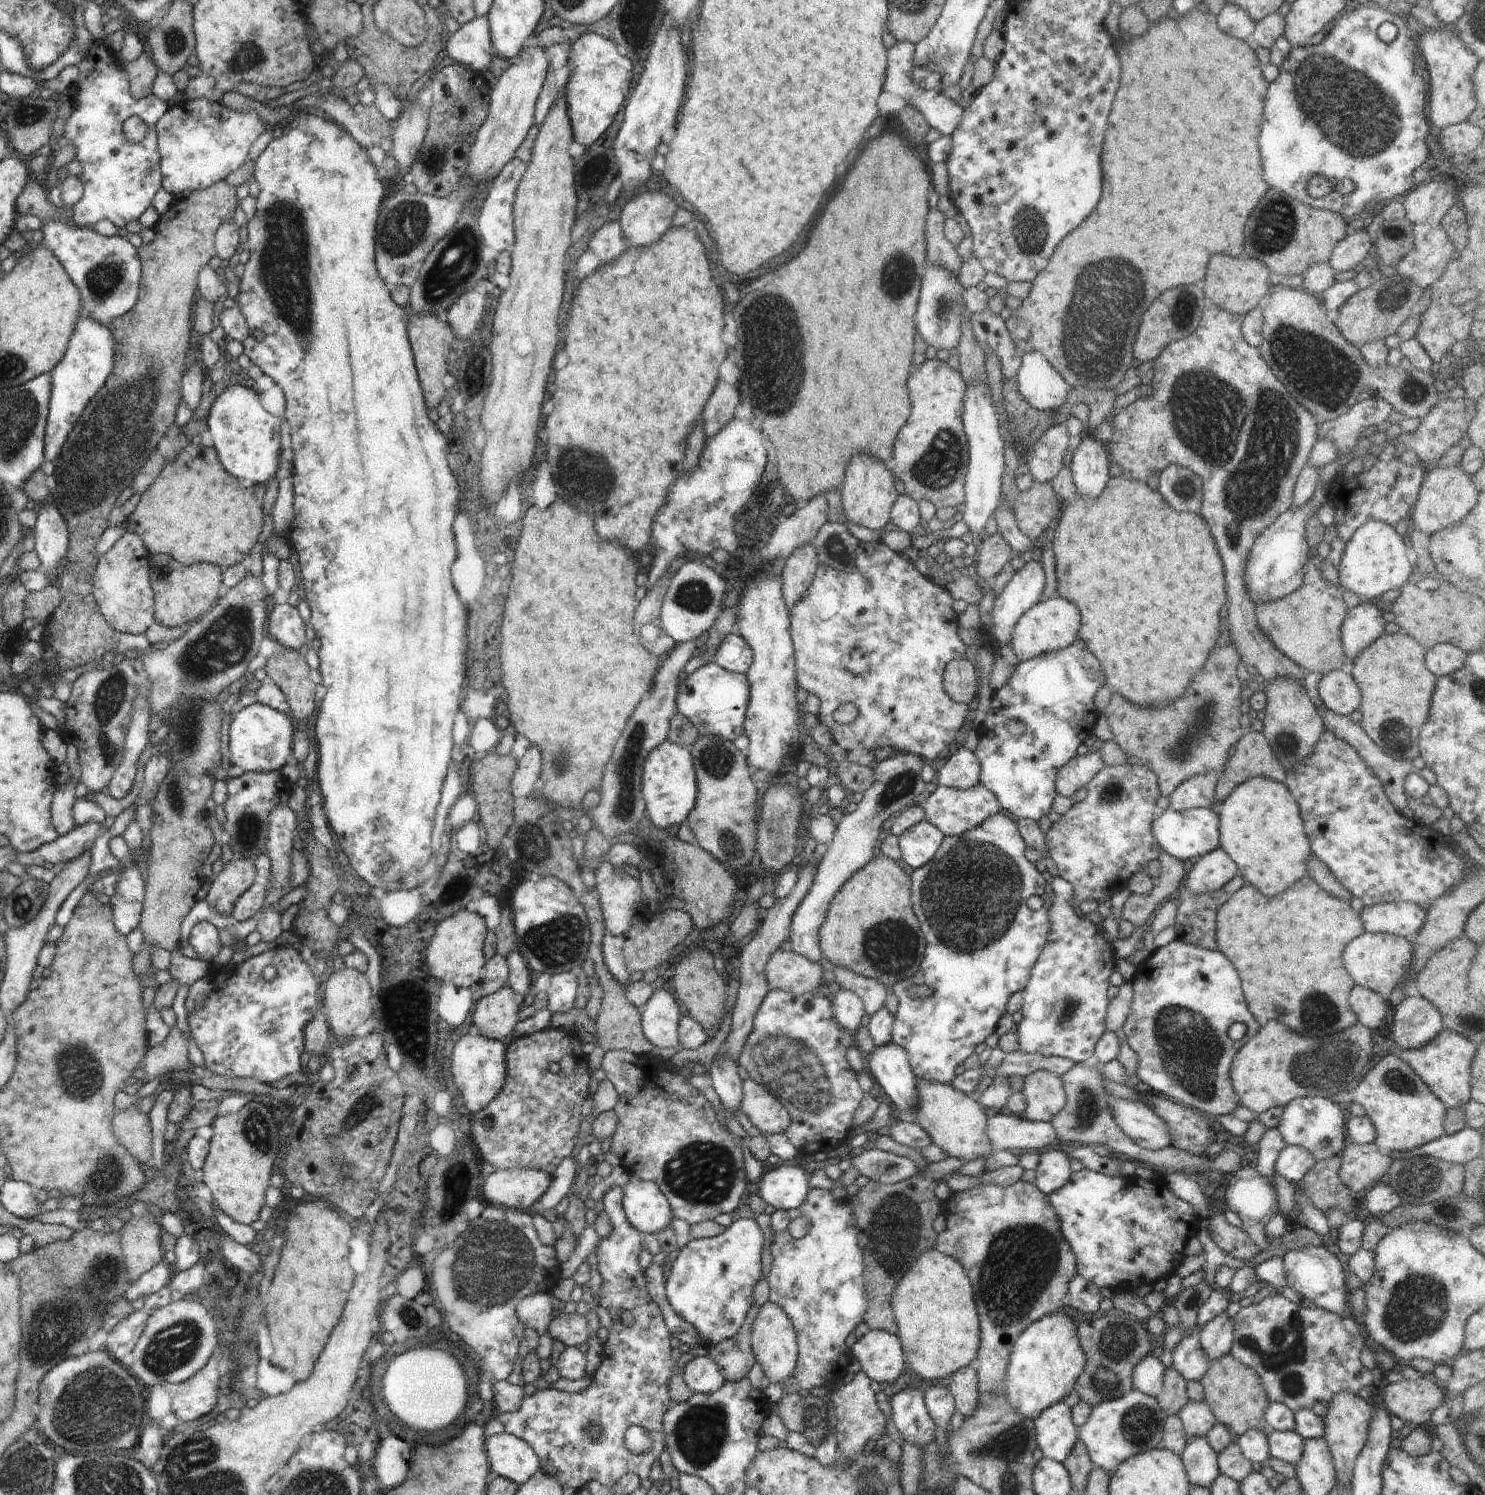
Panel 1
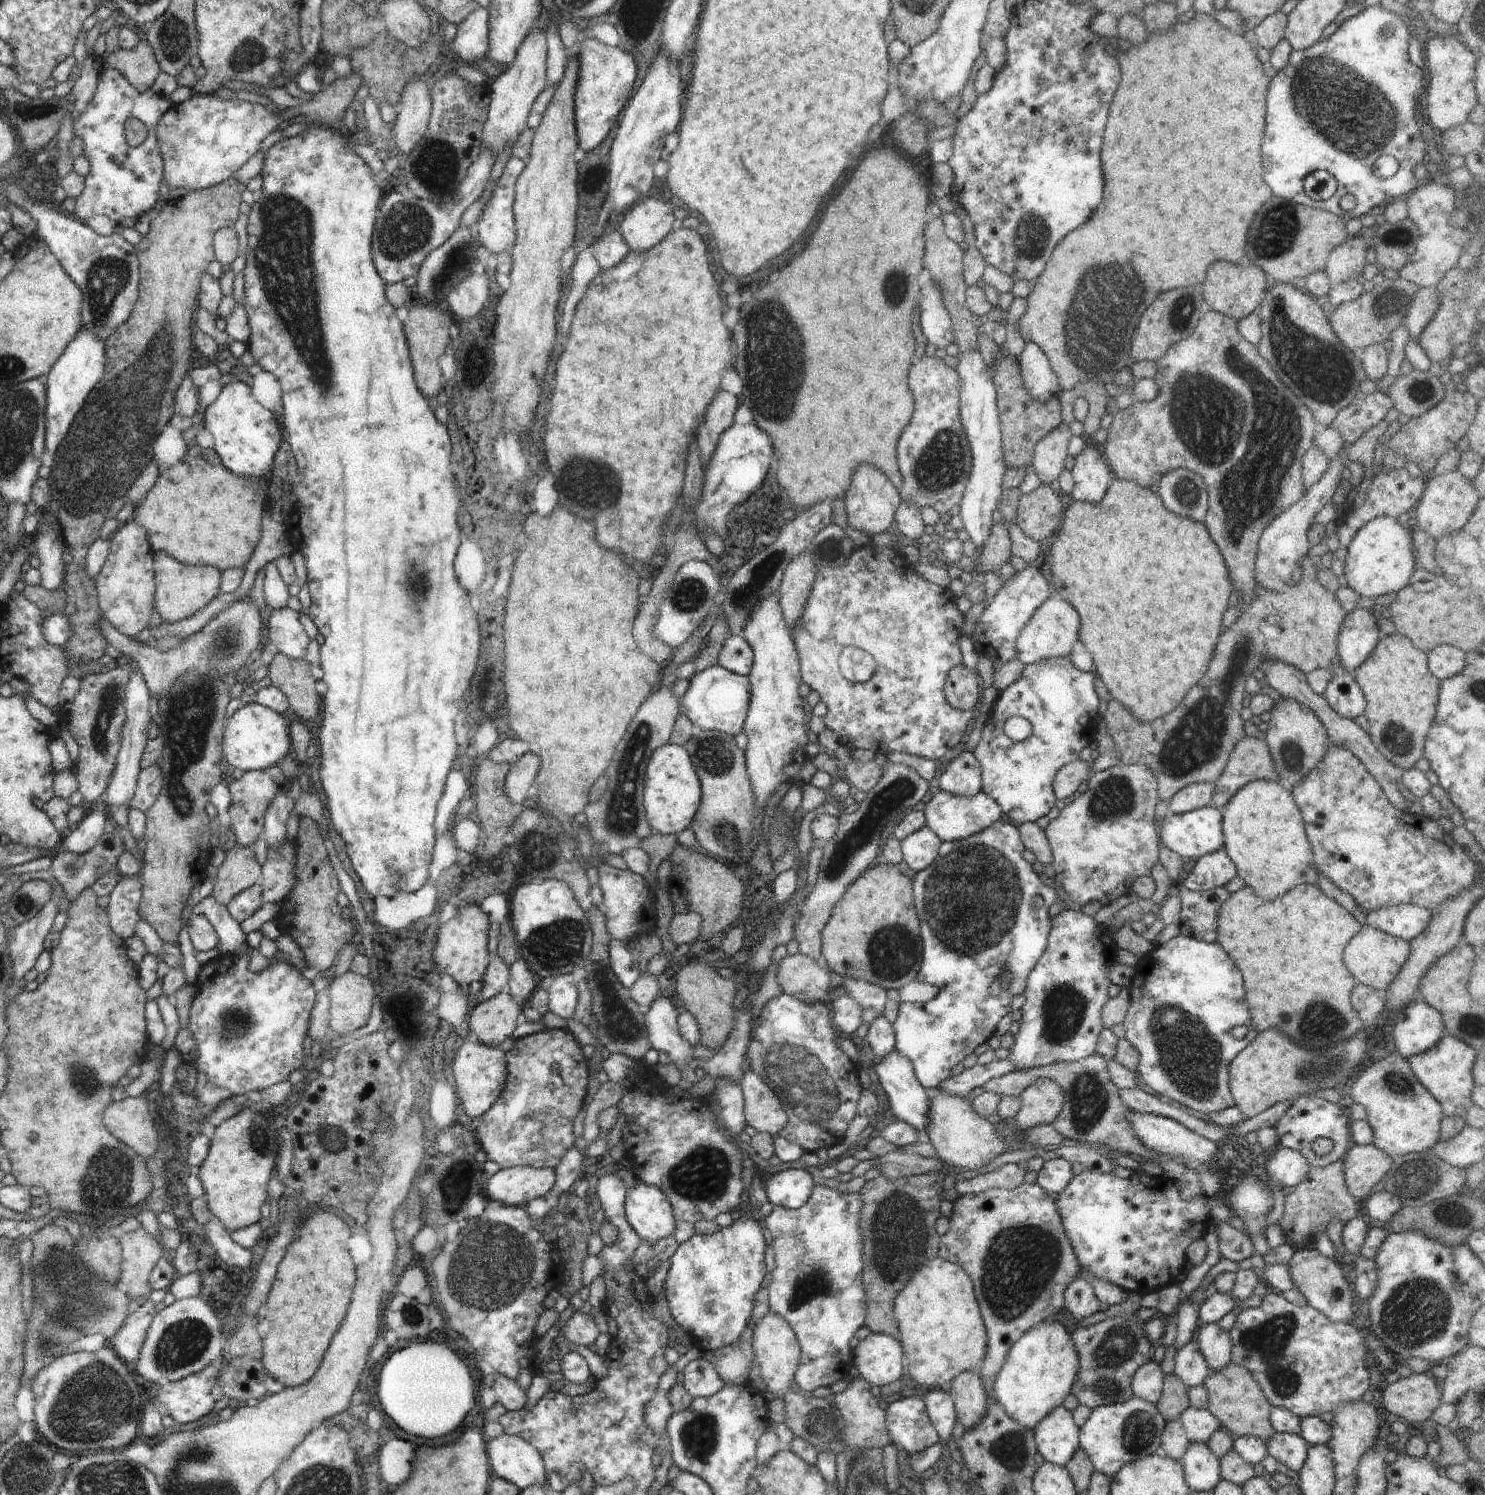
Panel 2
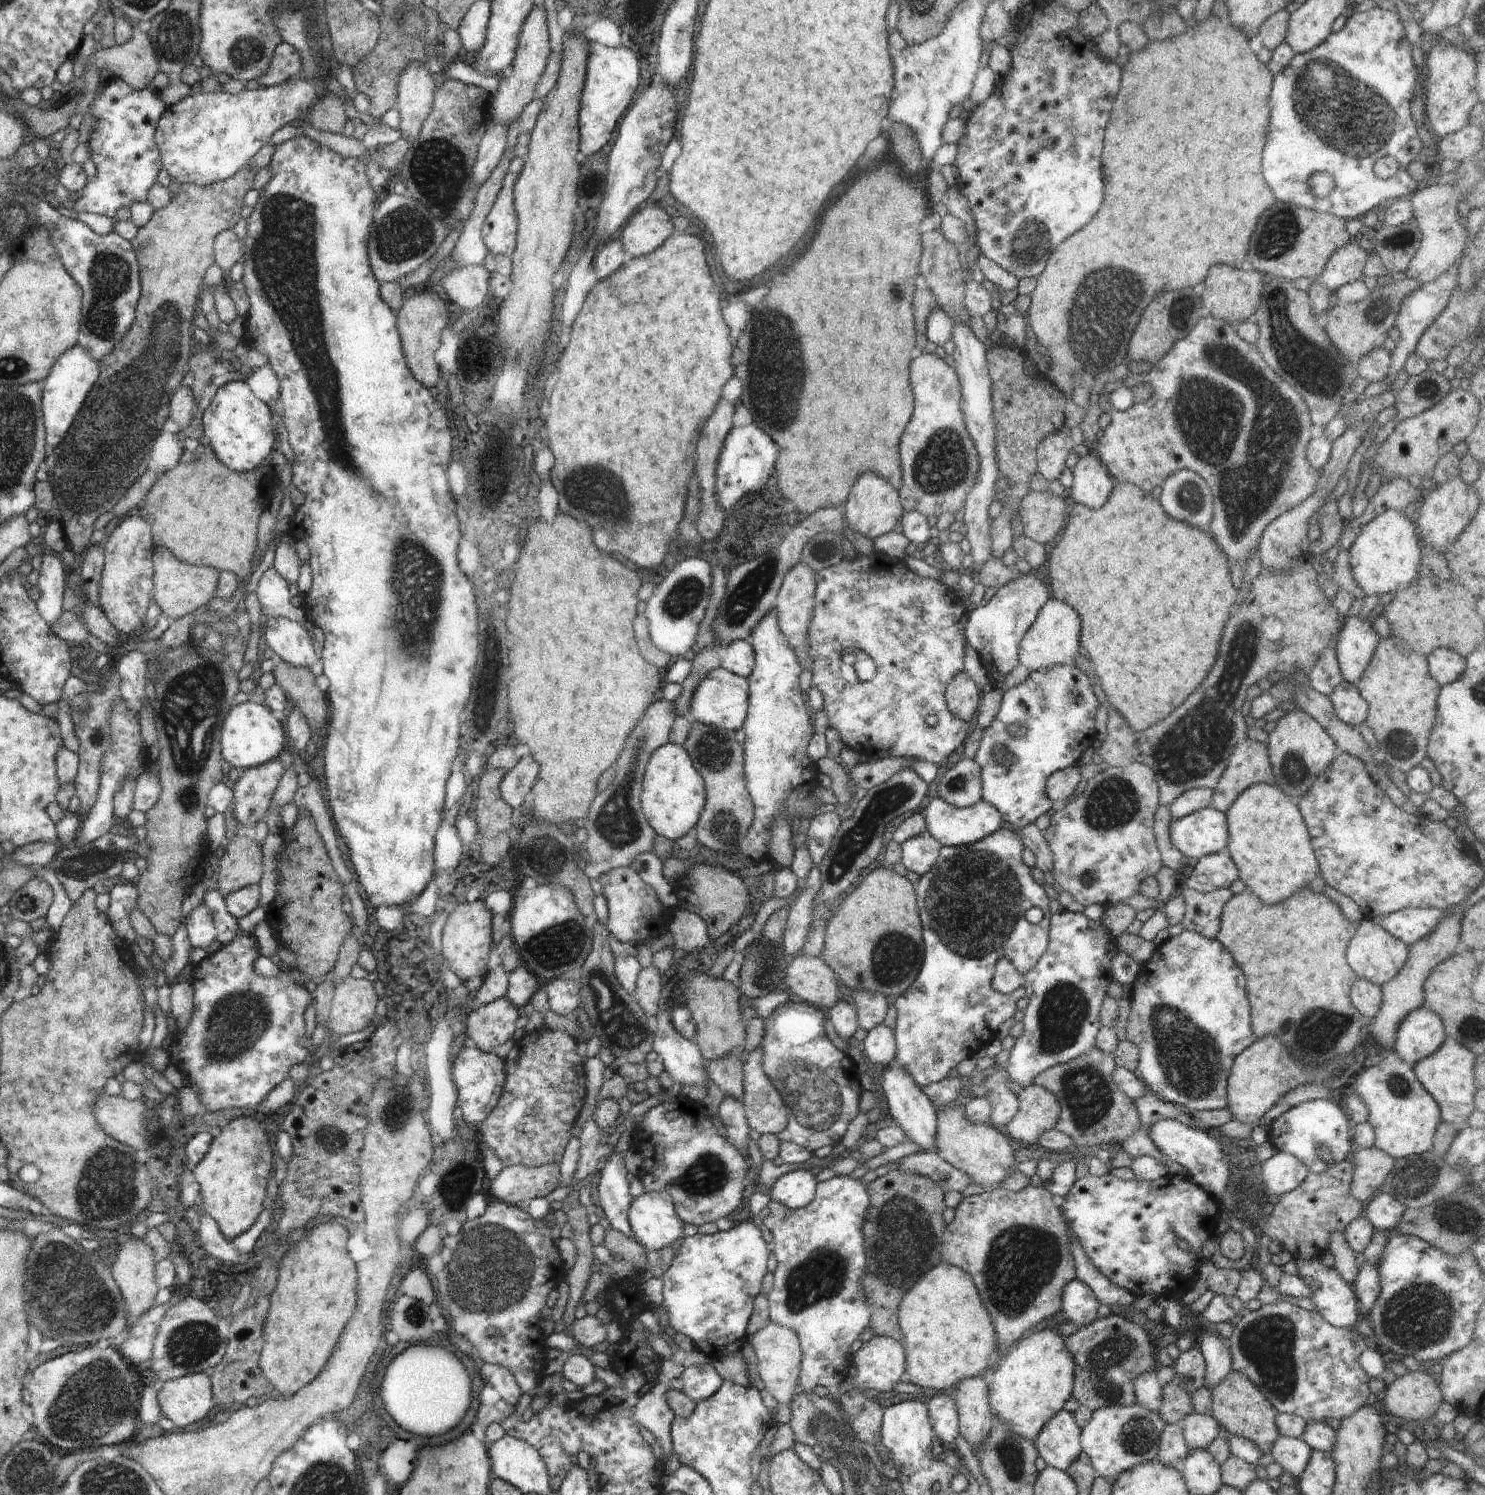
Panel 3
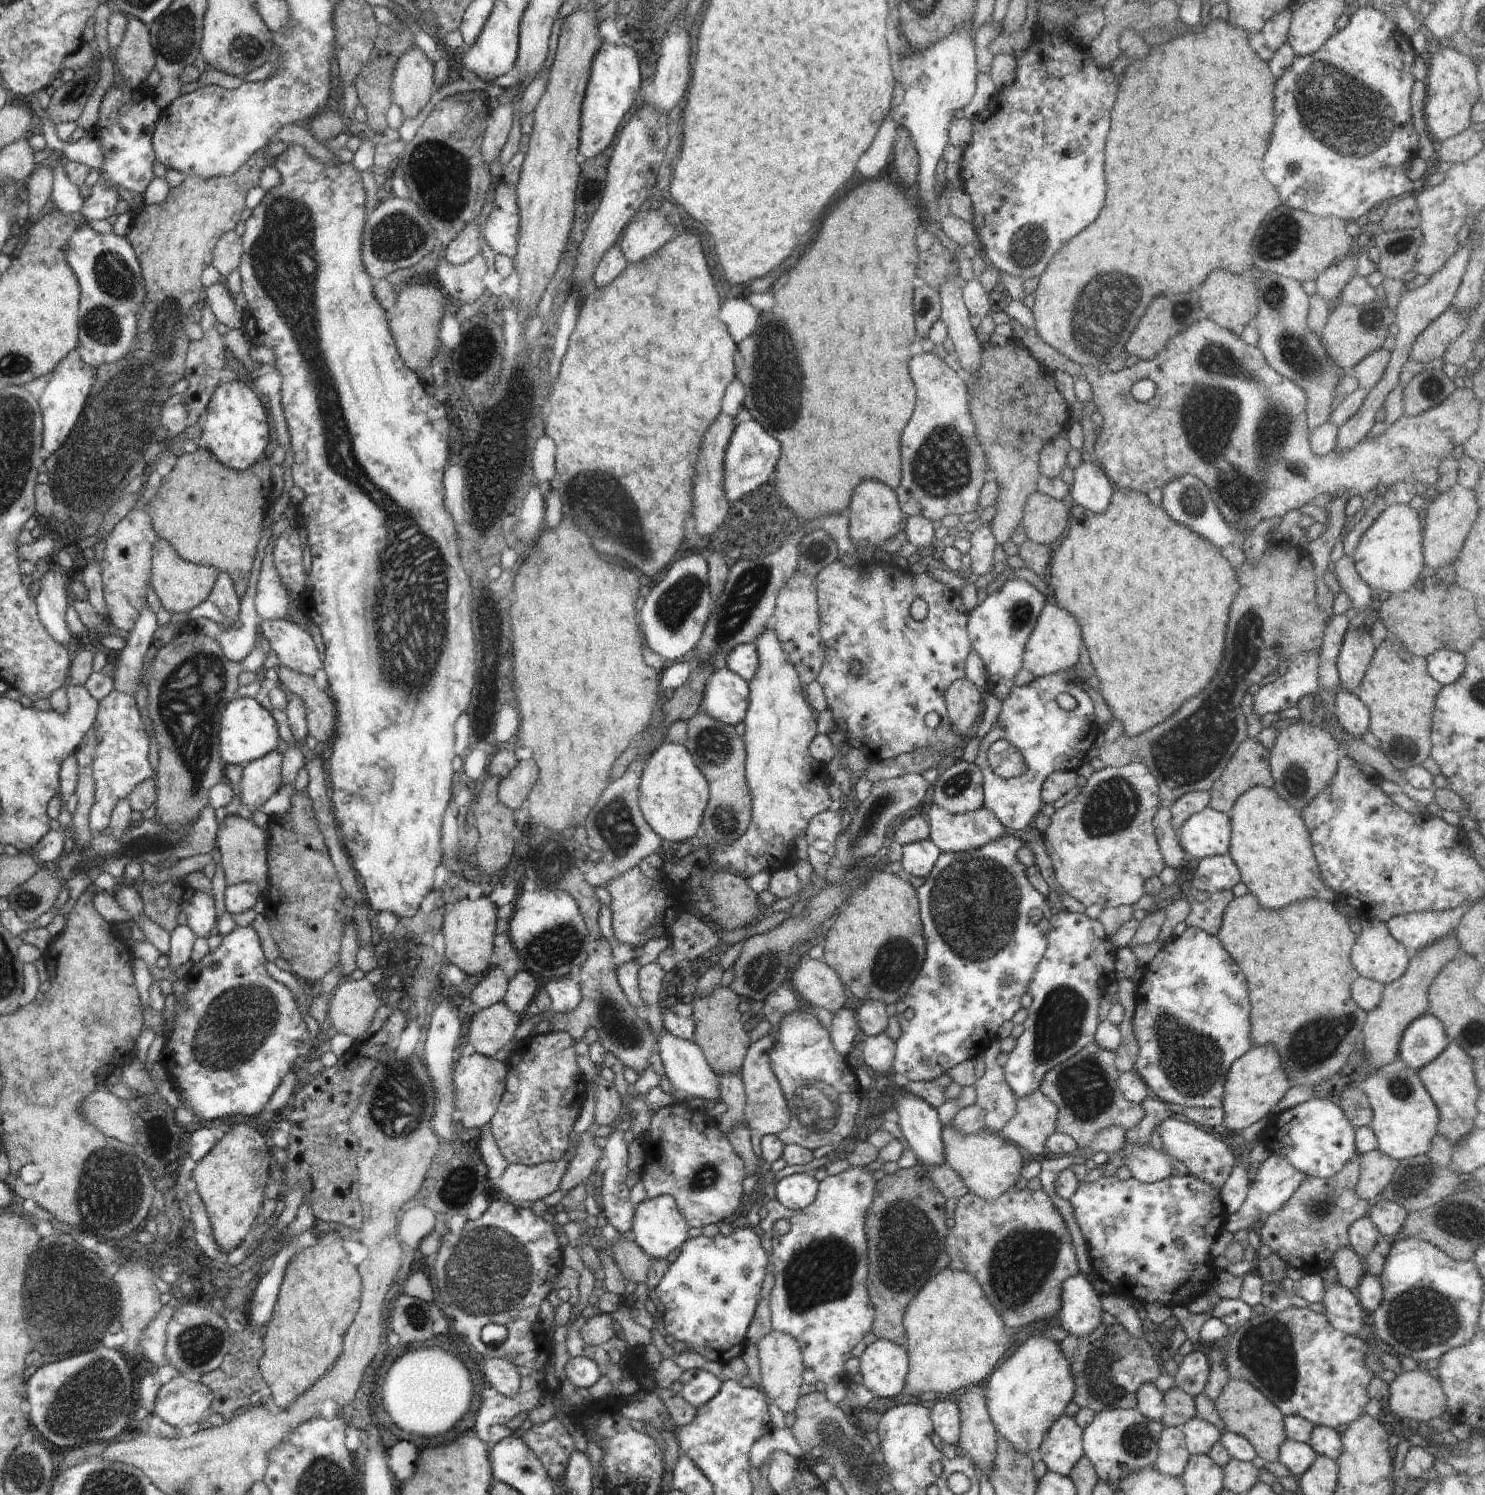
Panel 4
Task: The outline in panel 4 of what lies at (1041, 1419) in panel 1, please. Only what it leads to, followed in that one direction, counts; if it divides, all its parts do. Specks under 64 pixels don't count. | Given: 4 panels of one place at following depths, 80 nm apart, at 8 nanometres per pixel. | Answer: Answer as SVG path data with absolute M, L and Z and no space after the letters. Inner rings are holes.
M1061 1415L1049 1428L1039 1447L1038 1453L1041 1455L1041 1460L1046 1464L1047 1470L1068 1477L1076 1462L1085 1457L1082 1436L1083 1430L1076 1425L1075 1418Z

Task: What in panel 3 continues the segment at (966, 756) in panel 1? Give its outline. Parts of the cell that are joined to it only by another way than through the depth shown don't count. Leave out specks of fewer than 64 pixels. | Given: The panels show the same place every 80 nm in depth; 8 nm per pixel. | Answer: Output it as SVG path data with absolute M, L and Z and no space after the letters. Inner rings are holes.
M956 756L938 784L938 798L956 808L968 808L982 800L981 769L974 760Z

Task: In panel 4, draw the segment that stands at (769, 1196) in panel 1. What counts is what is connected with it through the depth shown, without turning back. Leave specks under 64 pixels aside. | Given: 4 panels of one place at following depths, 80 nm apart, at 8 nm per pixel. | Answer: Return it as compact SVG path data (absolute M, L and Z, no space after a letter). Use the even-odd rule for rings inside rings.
M792 1174L776 1183L776 1201L786 1209L802 1211L816 1200L819 1182L813 1174Z

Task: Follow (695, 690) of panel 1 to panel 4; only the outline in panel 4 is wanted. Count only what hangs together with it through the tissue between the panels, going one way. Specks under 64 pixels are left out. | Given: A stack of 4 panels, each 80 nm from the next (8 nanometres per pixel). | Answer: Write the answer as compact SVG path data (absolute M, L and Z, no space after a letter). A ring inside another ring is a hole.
M723 666L708 678L699 712L735 727L744 721L748 706L749 682Z

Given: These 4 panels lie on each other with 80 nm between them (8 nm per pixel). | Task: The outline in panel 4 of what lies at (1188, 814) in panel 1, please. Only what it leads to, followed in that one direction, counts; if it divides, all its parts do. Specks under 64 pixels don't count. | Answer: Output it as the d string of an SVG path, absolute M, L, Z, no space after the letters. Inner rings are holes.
M1211 807L1188 818L1177 832L1180 847L1193 859L1229 853L1230 816Z

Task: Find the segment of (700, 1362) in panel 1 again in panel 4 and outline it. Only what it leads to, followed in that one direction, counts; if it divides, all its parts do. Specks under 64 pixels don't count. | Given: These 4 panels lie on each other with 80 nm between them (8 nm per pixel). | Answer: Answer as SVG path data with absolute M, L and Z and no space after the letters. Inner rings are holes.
M691 1369L680 1376L680 1384L682 1398L698 1408L718 1394L723 1382L706 1370Z

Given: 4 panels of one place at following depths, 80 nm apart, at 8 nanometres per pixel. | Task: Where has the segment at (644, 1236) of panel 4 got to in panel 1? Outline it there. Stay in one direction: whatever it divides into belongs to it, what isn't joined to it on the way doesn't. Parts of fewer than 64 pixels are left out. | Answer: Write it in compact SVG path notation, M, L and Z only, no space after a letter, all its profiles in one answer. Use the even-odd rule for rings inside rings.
M632 1175L628 1184L622 1187L622 1193L622 1207L626 1219L643 1237L645 1234L655 1235L664 1230L666 1226L671 1225L671 1220L673 1218L671 1207L668 1205L664 1194L660 1192L658 1186L654 1184L654 1182L644 1181Z

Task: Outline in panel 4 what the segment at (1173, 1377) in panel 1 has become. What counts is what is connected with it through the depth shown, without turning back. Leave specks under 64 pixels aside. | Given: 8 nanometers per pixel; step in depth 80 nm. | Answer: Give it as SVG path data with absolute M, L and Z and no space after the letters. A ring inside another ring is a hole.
M1177 1387L1163 1392L1165 1414L1162 1424L1165 1427L1180 1428L1192 1418L1197 1417L1195 1401Z

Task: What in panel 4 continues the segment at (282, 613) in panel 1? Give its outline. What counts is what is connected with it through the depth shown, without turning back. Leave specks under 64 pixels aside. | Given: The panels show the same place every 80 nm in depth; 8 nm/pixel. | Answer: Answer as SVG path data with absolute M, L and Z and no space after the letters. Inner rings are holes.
M259 620L258 631L261 632L266 640L270 642L270 649L274 650L280 659L281 665L287 668L314 677L318 670L323 668L323 662L320 660L320 654L314 639L308 630L302 626L297 626L292 621L281 620Z

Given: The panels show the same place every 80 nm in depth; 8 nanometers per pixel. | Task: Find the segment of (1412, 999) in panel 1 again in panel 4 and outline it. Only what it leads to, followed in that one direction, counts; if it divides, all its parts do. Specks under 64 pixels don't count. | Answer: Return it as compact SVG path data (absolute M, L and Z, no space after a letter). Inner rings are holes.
M1430 1014L1410 1022L1400 1042L1399 1057L1414 1071L1436 1060L1449 1044L1443 1025Z

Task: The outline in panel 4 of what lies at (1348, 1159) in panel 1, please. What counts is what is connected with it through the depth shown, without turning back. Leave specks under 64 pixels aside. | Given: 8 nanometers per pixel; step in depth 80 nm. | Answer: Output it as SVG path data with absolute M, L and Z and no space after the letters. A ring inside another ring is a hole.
M1377 1149L1360 1153L1358 1164L1360 1173L1356 1196L1361 1200L1373 1202L1380 1198L1381 1193L1390 1184L1400 1162Z

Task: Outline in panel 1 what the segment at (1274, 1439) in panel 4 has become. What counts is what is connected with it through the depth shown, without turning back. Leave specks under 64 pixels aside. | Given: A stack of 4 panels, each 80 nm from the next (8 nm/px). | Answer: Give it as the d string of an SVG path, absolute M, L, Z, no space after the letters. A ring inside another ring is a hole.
M1224 1354L1222 1358L1210 1360L1207 1374L1204 1374L1200 1384L1206 1396L1205 1404L1218 1423L1224 1424L1234 1436L1244 1435L1248 1430L1260 1430L1264 1436L1273 1432L1264 1417L1271 1402L1266 1397L1258 1374L1252 1368L1240 1364L1230 1354Z

